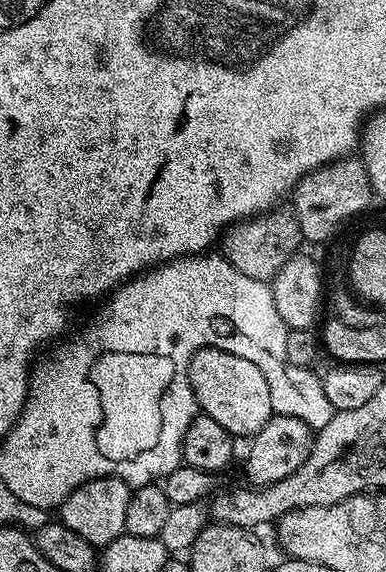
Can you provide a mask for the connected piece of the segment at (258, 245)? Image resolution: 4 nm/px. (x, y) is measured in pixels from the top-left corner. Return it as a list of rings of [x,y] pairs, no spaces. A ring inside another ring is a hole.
[[[273,207],[263,215],[241,220],[231,226],[223,238],[223,256],[230,264],[238,267],[242,275],[250,275],[250,279],[271,282],[277,271],[294,256],[297,256],[299,245],[302,245],[300,224],[291,208]]]

